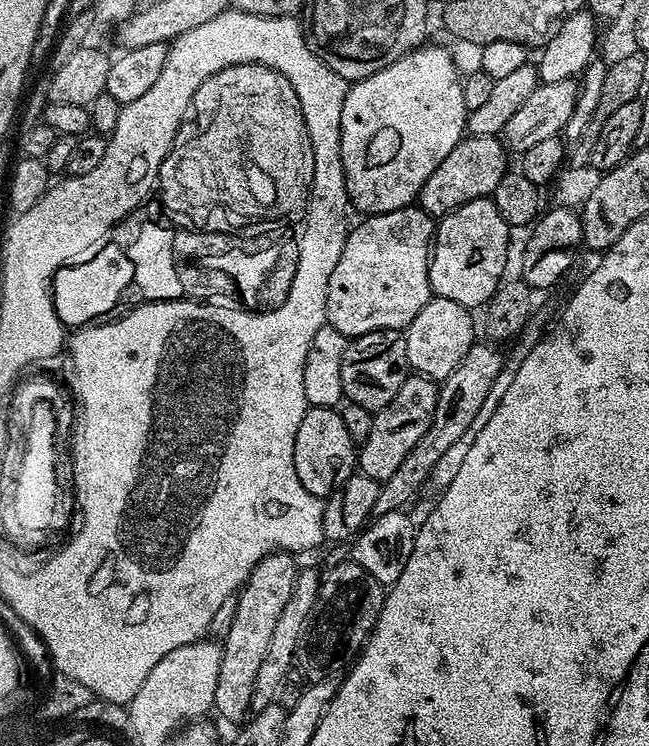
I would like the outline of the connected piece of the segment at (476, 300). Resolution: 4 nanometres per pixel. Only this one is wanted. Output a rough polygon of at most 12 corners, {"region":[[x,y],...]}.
{"region":[[490,198],[436,225],[433,293],[469,310],[506,276],[508,224]]}

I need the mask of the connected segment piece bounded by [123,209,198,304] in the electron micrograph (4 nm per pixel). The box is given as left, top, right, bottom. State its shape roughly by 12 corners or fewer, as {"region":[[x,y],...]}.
{"region":[[173,211],[172,228],[143,217],[128,244],[132,260],[123,293],[130,304],[182,300],[170,262],[170,238],[198,230]]}

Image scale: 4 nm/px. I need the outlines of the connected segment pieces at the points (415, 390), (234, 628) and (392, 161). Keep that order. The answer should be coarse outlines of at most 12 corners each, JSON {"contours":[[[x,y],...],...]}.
{"contours":[[[410,374],[372,417],[361,473],[383,482],[418,446],[440,389]],[[291,552],[252,568],[222,641],[214,712],[249,715],[254,678],[294,590]],[[413,48],[342,102],[351,207],[409,207],[466,135],[449,49]]]}

